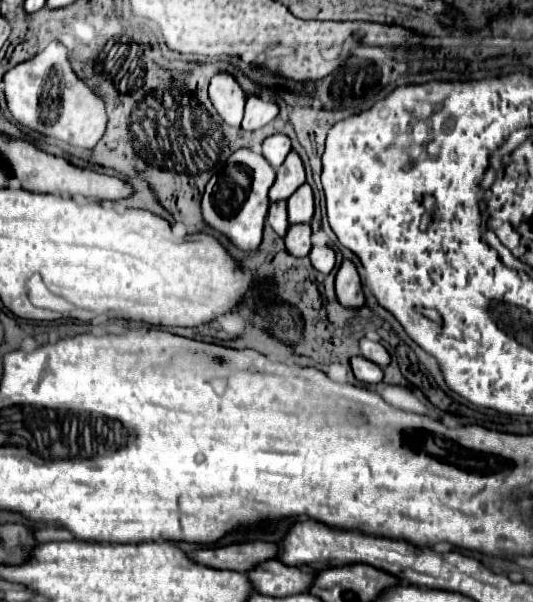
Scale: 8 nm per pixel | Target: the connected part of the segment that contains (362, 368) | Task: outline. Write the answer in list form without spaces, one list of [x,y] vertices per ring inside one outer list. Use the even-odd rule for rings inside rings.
[[[353,357],[351,369],[355,373],[355,379],[363,383],[379,383],[383,379],[383,369],[365,357]]]

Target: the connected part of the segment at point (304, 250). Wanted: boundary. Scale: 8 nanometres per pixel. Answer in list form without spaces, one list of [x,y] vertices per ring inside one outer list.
[[[309,223],[289,225],[285,235],[285,245],[291,255],[307,257],[311,251],[311,225]]]

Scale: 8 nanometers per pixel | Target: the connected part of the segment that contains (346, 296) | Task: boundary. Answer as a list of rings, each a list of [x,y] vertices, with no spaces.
[[[345,259],[341,263],[337,271],[337,279],[335,279],[335,291],[337,291],[337,299],[345,307],[361,307],[365,303],[361,279],[359,279],[359,273],[353,261]]]

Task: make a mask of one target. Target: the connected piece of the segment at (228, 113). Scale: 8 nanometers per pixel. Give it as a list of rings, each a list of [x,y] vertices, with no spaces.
[[[219,71],[211,83],[209,83],[209,99],[215,105],[217,113],[223,117],[225,123],[239,127],[243,119],[243,107],[245,107],[245,93],[239,87],[237,79],[227,73]]]

